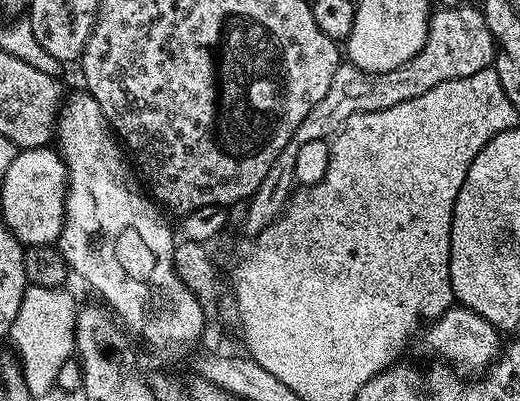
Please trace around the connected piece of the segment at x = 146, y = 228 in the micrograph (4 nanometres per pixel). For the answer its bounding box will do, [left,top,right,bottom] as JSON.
[55,91,207,352]

